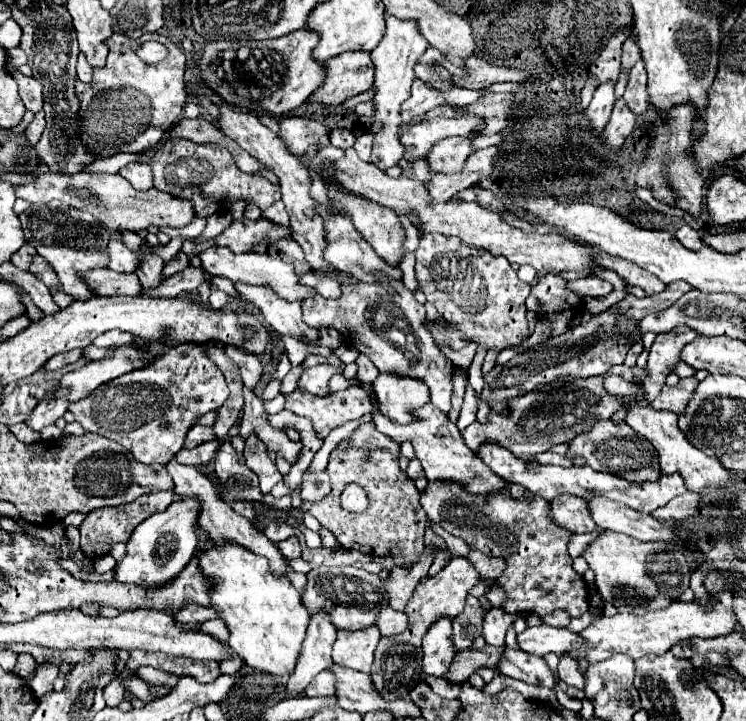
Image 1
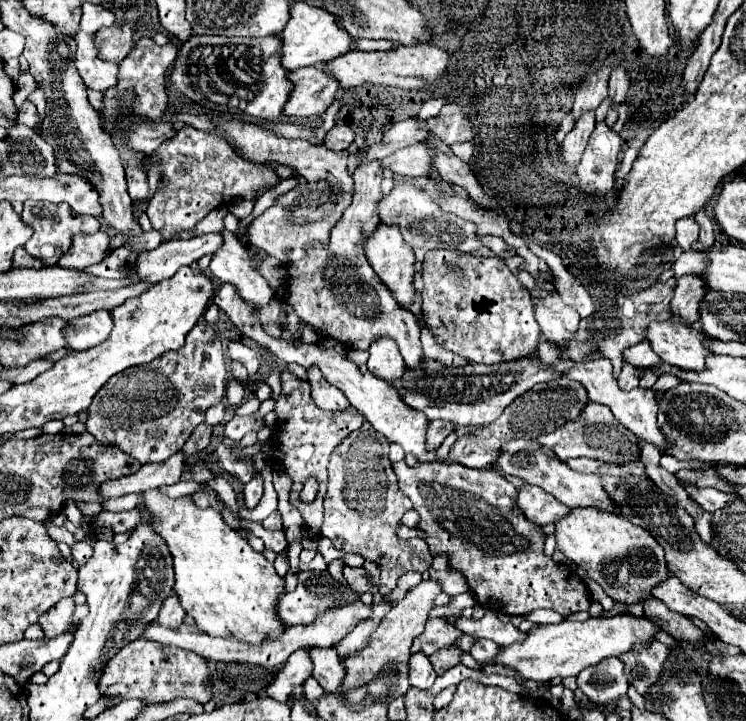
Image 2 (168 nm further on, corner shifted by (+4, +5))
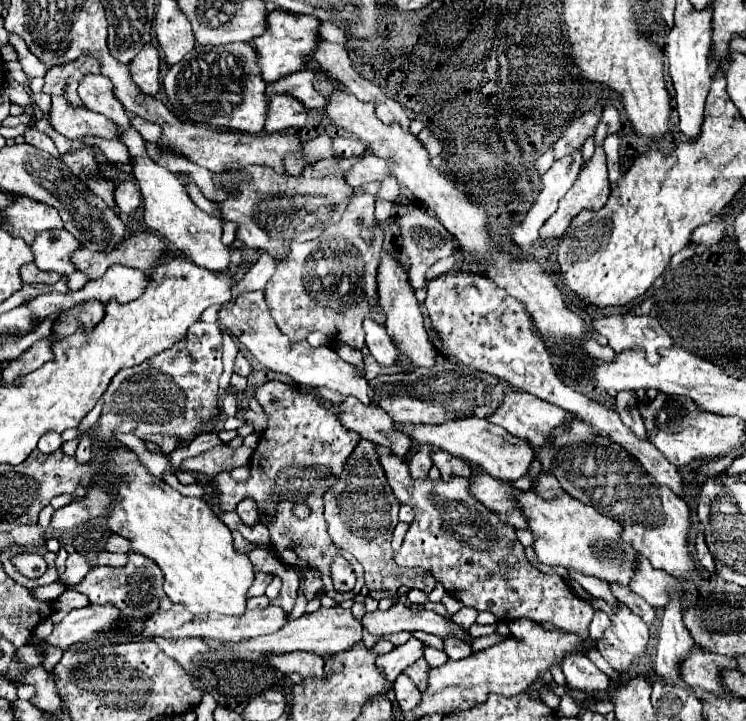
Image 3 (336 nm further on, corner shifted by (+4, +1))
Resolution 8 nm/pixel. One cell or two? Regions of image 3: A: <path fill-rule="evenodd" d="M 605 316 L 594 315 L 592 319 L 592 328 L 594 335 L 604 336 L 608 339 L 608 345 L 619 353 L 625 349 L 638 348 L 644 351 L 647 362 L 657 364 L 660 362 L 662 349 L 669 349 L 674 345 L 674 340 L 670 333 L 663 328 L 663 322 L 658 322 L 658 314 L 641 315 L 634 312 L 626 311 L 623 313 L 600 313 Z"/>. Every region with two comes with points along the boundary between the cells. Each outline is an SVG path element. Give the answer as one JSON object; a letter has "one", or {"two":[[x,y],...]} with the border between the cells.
{"A":"one"}

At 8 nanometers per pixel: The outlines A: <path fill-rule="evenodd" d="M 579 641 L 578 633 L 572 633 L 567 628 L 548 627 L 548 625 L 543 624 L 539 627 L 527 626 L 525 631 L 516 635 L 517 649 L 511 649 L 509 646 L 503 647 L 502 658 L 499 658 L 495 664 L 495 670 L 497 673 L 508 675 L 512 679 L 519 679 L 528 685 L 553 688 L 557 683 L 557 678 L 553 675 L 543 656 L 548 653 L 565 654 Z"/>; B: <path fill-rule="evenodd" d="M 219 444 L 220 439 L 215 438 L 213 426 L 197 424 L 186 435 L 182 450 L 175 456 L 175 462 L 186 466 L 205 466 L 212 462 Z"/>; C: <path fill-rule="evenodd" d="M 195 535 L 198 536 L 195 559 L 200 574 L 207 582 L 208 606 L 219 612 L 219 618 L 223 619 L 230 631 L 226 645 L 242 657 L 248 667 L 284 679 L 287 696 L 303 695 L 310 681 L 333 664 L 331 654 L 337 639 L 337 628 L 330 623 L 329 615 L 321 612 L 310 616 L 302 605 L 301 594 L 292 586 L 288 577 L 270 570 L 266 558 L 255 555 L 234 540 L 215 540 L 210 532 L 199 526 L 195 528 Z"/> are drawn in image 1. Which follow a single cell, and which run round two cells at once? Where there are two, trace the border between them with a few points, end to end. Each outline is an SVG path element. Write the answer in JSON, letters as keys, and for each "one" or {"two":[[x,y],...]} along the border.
{"A":{"two":[[518,649],[530,653],[542,657]]},"B":{"two":[[215,439],[191,448],[183,448]]},"C":{"two":[[311,616],[293,669],[284,679]]}}

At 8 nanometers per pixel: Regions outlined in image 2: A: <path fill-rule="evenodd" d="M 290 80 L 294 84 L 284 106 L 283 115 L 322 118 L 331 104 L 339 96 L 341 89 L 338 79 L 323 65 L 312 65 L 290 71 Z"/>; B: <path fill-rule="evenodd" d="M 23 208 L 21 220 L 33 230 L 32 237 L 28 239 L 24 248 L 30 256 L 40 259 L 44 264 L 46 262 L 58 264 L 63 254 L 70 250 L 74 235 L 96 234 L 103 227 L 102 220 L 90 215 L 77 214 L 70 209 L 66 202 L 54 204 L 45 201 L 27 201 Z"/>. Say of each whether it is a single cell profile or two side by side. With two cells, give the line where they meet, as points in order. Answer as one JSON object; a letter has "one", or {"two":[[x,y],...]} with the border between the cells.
{"A":"one","B":"one"}

